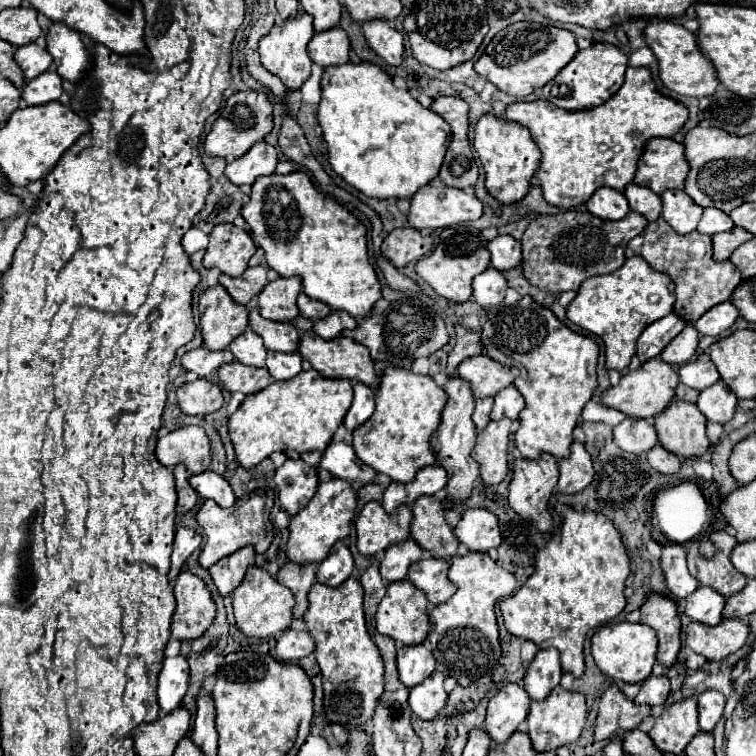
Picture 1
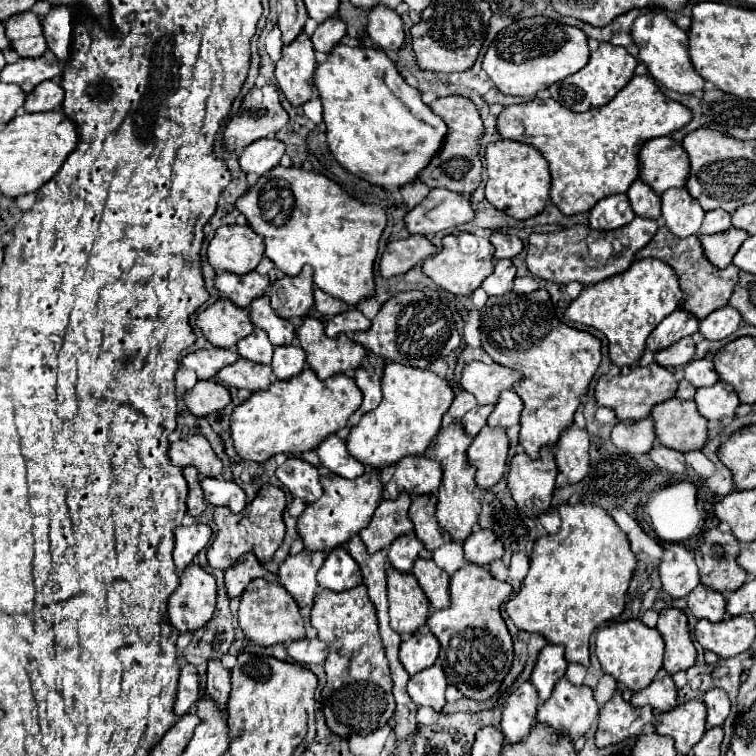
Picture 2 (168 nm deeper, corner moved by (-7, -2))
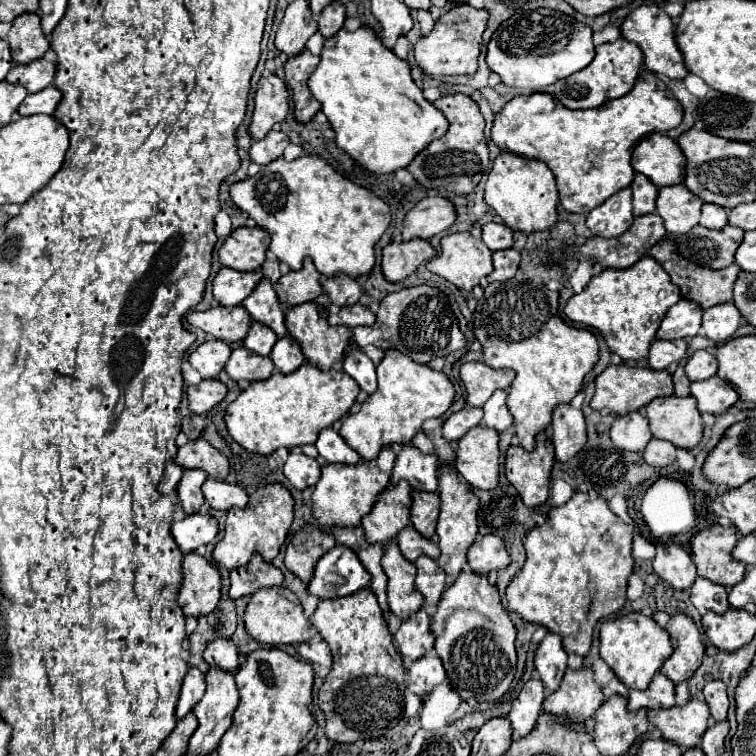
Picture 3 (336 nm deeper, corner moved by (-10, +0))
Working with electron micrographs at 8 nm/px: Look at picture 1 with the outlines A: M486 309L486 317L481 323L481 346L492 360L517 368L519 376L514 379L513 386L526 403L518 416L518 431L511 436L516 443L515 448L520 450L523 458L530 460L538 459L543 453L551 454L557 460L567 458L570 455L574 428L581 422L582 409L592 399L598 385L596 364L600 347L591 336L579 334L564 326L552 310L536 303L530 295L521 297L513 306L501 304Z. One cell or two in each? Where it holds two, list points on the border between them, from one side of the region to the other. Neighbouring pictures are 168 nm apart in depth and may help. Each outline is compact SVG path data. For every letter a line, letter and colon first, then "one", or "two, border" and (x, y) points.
A: one

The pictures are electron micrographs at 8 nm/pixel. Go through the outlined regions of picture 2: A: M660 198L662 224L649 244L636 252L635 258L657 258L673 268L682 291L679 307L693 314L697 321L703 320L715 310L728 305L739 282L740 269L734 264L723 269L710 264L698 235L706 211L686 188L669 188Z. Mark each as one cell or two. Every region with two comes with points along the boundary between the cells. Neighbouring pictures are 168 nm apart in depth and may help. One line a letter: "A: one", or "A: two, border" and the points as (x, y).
A: two, border (662, 222), (680, 238), (691, 234), (697, 235)

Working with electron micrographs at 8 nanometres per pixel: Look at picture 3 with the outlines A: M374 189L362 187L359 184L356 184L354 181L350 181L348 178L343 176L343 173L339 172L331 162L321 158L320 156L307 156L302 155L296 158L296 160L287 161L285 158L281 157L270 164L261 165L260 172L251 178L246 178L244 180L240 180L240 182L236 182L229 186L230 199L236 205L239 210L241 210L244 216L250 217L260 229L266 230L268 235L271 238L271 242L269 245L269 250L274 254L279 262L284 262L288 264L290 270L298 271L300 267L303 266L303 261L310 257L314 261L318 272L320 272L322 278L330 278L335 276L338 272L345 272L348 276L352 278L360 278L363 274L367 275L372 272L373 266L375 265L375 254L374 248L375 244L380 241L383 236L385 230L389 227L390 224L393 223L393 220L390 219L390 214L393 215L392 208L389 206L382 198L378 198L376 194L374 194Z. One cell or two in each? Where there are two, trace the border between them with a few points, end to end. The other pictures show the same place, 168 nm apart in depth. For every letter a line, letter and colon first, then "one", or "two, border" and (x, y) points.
A: one

